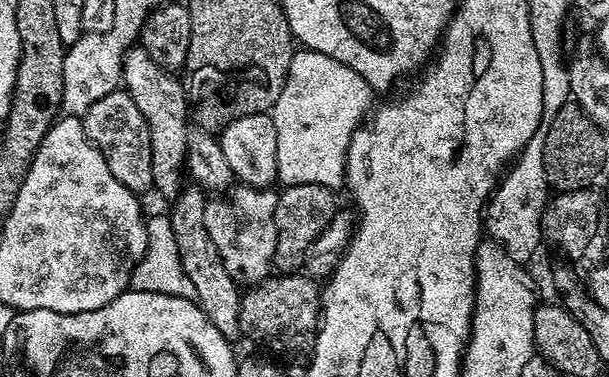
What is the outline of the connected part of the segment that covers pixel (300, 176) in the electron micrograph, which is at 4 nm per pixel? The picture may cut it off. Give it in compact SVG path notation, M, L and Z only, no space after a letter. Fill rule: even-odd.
M305 48L294 53L288 68L288 76L284 80L284 88L272 111L276 124L277 181L282 182L283 187L296 184L341 187L346 181L348 144L352 140L355 130L363 125L364 119L371 109L370 94L372 94L372 87L364 80L364 76L360 76L360 72L352 72L352 68L348 68L340 60Z

